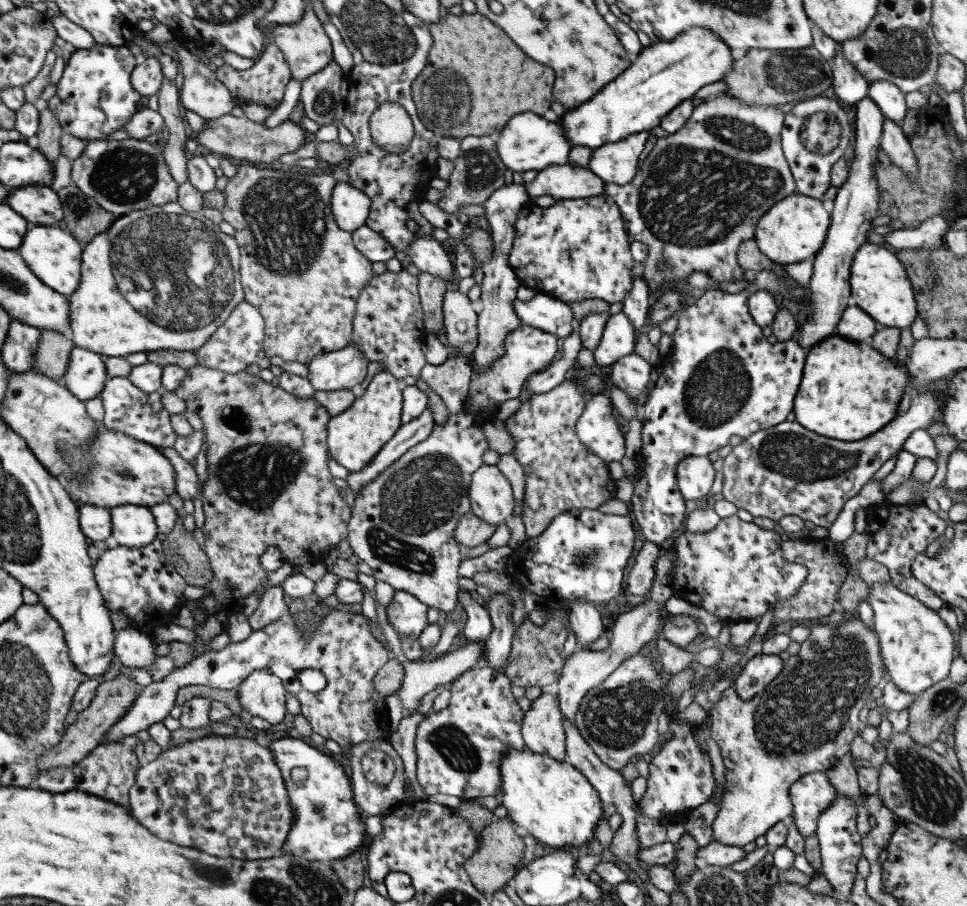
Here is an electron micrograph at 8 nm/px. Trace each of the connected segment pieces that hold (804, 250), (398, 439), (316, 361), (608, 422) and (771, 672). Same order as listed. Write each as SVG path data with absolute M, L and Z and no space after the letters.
M792 194L789 197L775 202L757 222L755 228L755 244L759 252L783 266L793 266L795 262L813 258L825 240L830 214L823 210L820 200L801 194Z
M427 407L417 418L413 418L406 424L399 425L393 436L377 450L377 454L371 458L371 462L365 468L347 474L345 481L353 491L354 496L357 495L359 489L365 487L365 483L372 481L383 469L407 452L409 448L415 446L417 442L423 442L431 433L433 424L431 410Z
M352 343L339 351L313 356L307 363L307 377L314 391L350 389L363 382L368 360Z
M597 394L592 396L583 407L583 411L575 422L575 434L590 453L607 462L619 461L623 458L624 438L623 433L616 424L615 411L607 395Z
M758 653L741 665L741 672L739 672L739 676L737 676L737 679L731 687L741 701L748 701L753 695L764 691L777 677L777 674L781 673L781 670L783 670L783 661L780 660L777 655Z

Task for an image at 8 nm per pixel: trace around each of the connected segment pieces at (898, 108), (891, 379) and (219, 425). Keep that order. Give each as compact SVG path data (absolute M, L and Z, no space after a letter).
M885 80L871 81L866 92L866 96L875 102L883 118L891 119L901 126L905 116L906 104L904 94L893 83Z
M831 334L806 351L801 382L793 400L795 421L803 428L819 436L843 442L853 442L881 430L898 415L897 402L904 391L909 391L911 376L907 374L905 362L885 358L868 342L853 341L837 334Z
M201 365L193 366L193 368L187 368L185 370L185 378L181 378L181 386L174 392L177 398L180 398L189 411L195 413L202 422L201 432L205 434L206 442L206 474L207 478L202 483L201 490L201 503L202 511L204 515L204 522L201 532L204 536L203 552L207 555L207 561L209 561L209 569L213 571L213 578L203 584L203 588L206 587L208 592L199 598L199 600L193 600L195 603L195 609L191 611L194 619L194 633L196 634L197 644L189 644L194 650L194 657L205 654L200 643L205 641L211 641L215 636L219 635L223 630L223 624L229 618L229 604L233 598L246 597L253 594L256 591L262 590L262 583L266 580L268 572L265 572L259 564L259 557L263 554L264 550L267 550L269 546L275 546L281 554L284 562L288 562L291 565L301 566L302 564L315 564L315 562L321 563L323 554L327 548L334 548L340 540L346 540L347 536L347 521L350 518L350 507L343 497L339 496L337 487L331 483L333 476L327 469L327 422L330 420L330 415L327 413L325 407L321 406L313 396L309 398L295 397L284 391L279 385L272 386L269 382L264 382L257 375L252 375L247 372L237 371L234 373L228 373L217 369L207 368Z

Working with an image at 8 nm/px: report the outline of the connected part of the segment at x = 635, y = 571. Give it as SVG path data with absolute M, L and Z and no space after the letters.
M645 540L627 572L626 591L629 595L643 596L649 592L655 576L654 564L657 557L659 557L659 545Z

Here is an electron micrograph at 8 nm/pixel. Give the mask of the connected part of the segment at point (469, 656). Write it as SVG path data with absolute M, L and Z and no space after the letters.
M358 570L356 581L361 585L364 585L364 587L373 597L375 613L377 621L380 625L380 629L382 630L382 635L387 641L387 645L393 654L393 659L396 659L397 662L403 666L403 679L400 688L398 689L397 695L401 701L403 711L409 711L407 716L410 716L413 713L413 709L417 707L417 703L419 703L419 699L421 699L423 695L434 690L437 685L447 686L447 684L451 684L453 680L457 679L461 674L465 673L471 667L479 665L479 661L483 659L482 654L484 654L484 644L467 643L466 646L463 646L463 648L453 650L451 653L445 653L441 657L436 658L436 660L409 661L404 657L401 651L400 640L397 637L397 633L395 633L395 631L391 628L391 625L387 624L387 621L385 620L385 618L387 618L385 607L377 602L377 600L374 598L374 588L377 582L374 580L373 576L367 576L367 574L363 574L363 572L359 572Z

